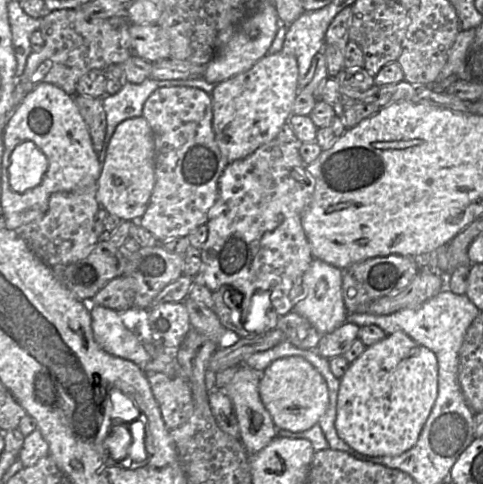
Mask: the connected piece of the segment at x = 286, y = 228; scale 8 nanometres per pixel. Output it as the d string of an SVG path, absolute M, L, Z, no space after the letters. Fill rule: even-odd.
M274 138L272 141L260 146L247 157L228 163L218 180L218 196L214 205L208 212L208 221L206 223L208 227L207 240L200 249L200 257L202 260L200 271L204 285L212 292L215 292L223 285L230 285L243 295L243 300L239 306L239 309L241 310L241 322L243 324L249 312L249 300L252 298L252 294L258 290L265 290L270 292L271 304L278 316L286 315L292 311L294 305L302 294L303 275L313 260L311 248L302 226L302 213L311 199L314 189L314 180L307 172L307 165L303 162L300 156L300 144L301 143L299 143L299 140L298 142L283 143L277 138ZM276 146L281 148L282 156L280 157L277 157L273 154Z

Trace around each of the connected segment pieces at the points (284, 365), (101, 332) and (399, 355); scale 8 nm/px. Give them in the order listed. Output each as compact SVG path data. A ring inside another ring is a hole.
M300 356L272 362L260 374L259 395L276 428L294 433L309 430L318 424L329 405L326 381L311 363Z
M92 302L90 315L94 339L107 353L129 360L143 370L153 355L147 352L136 335L125 327L120 313L122 312Z
M399 330L366 347L339 381L337 435L361 454L398 456L416 444L437 398L437 358Z

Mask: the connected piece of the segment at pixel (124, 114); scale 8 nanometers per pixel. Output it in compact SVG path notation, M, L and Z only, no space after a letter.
M204 78L155 80L147 79L141 84L125 82L121 90L114 95L102 98L107 117L107 130L103 148L99 153L99 161L103 164L109 142L117 126L131 118L141 117L147 99L159 88L171 86L187 86L203 90L211 94L216 84L208 83Z

